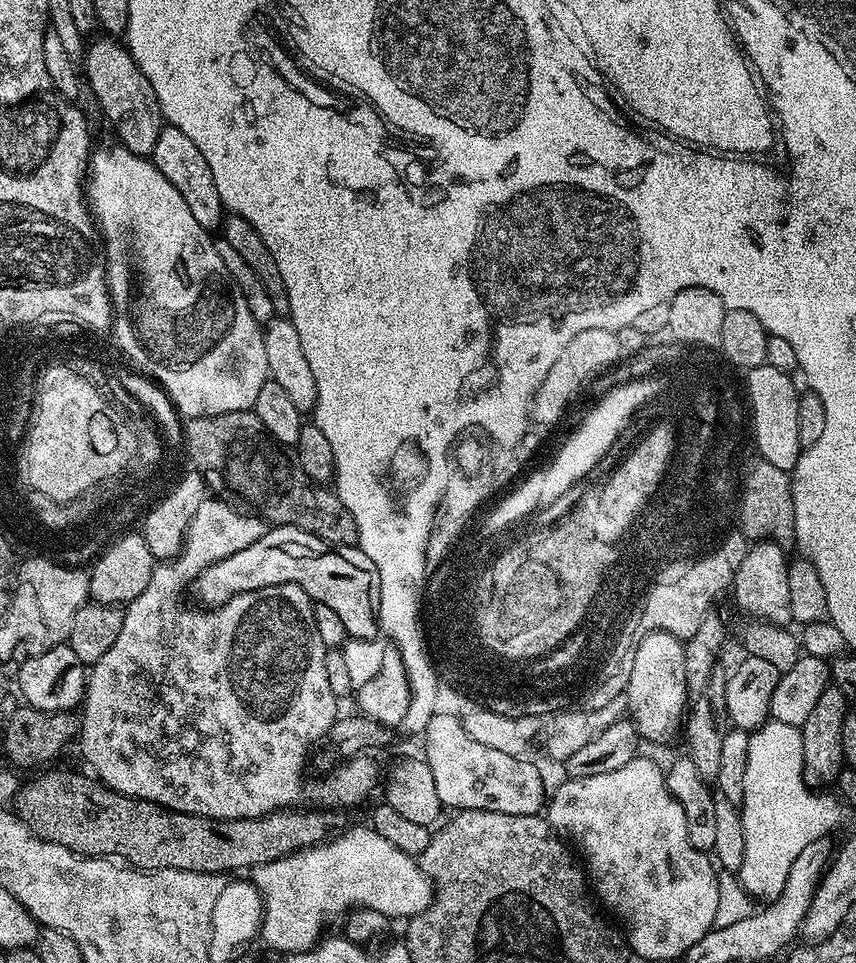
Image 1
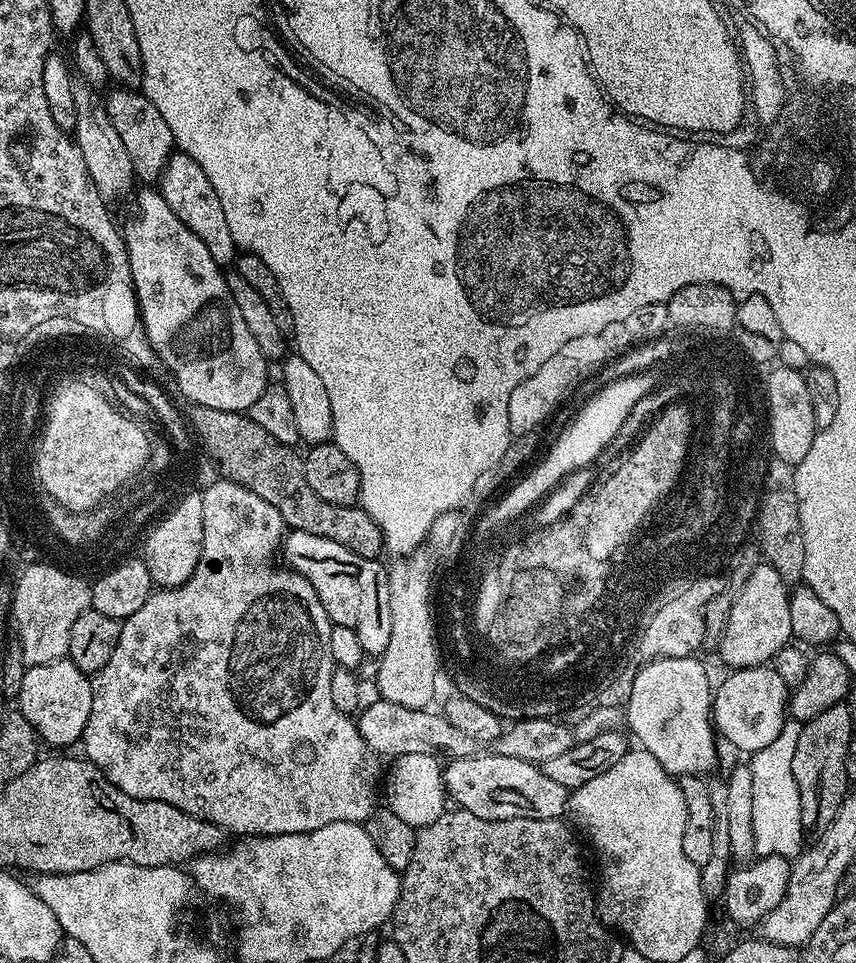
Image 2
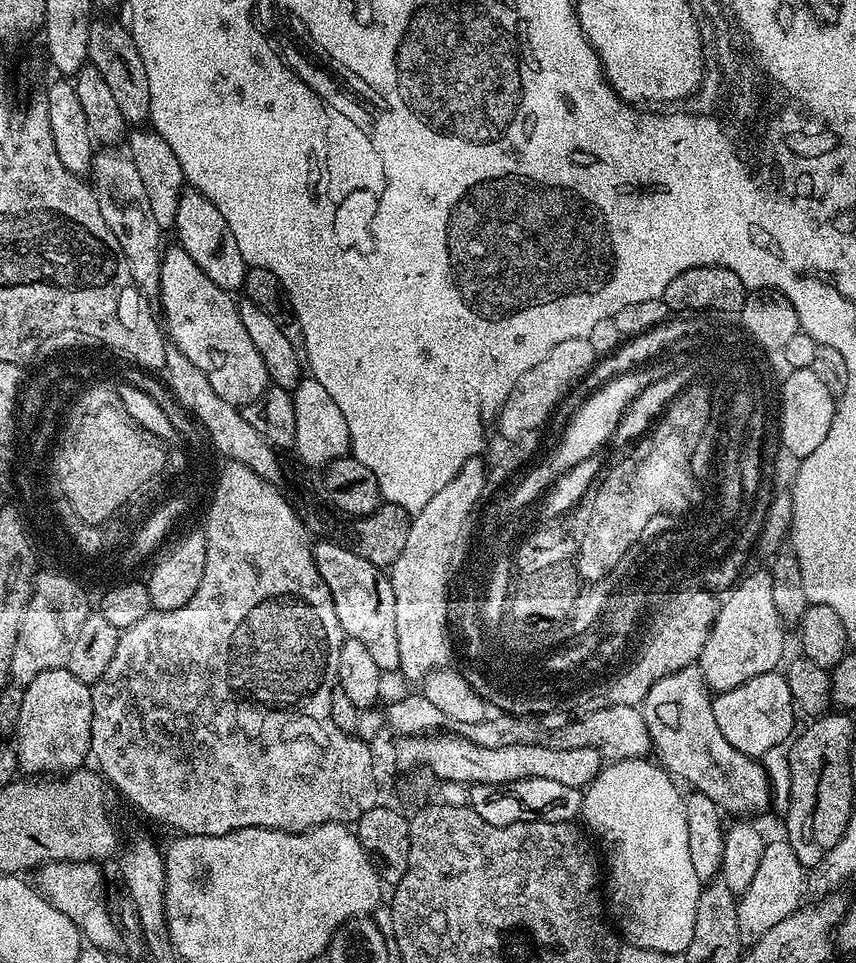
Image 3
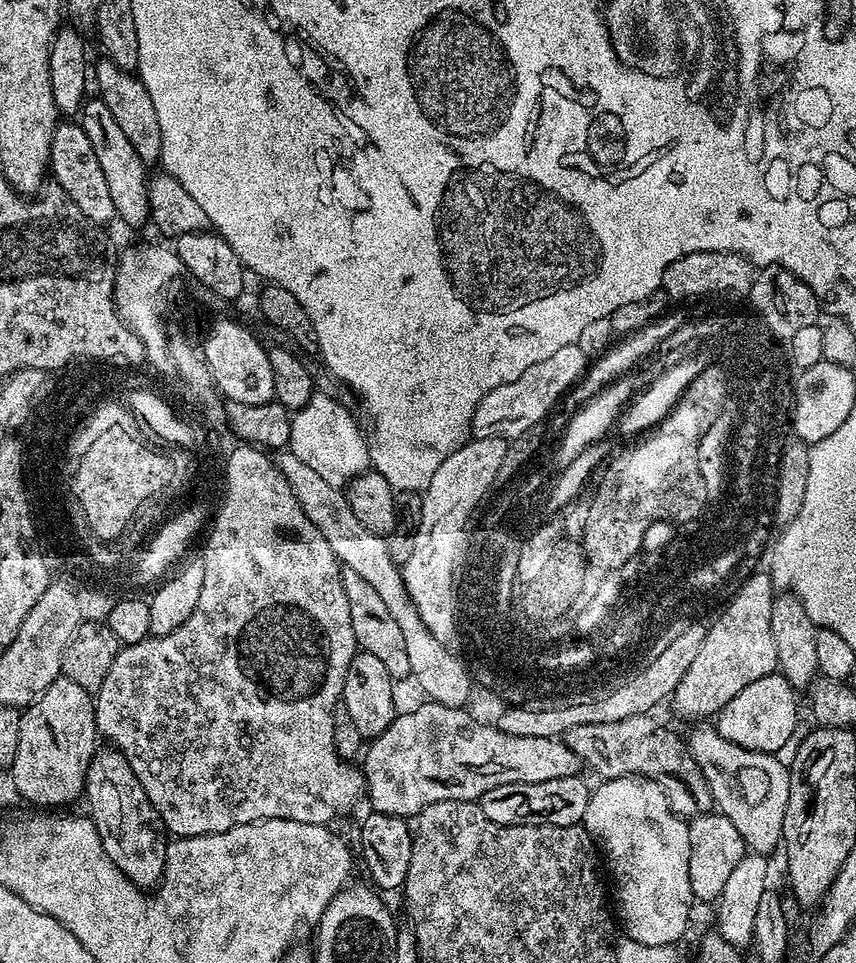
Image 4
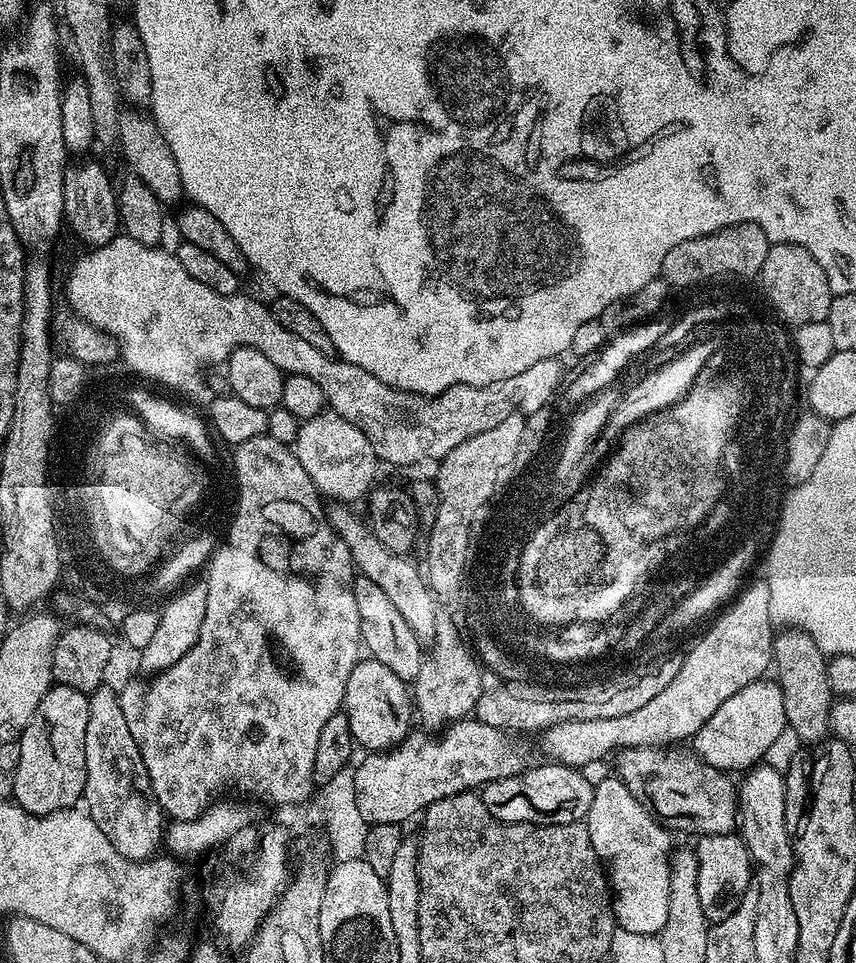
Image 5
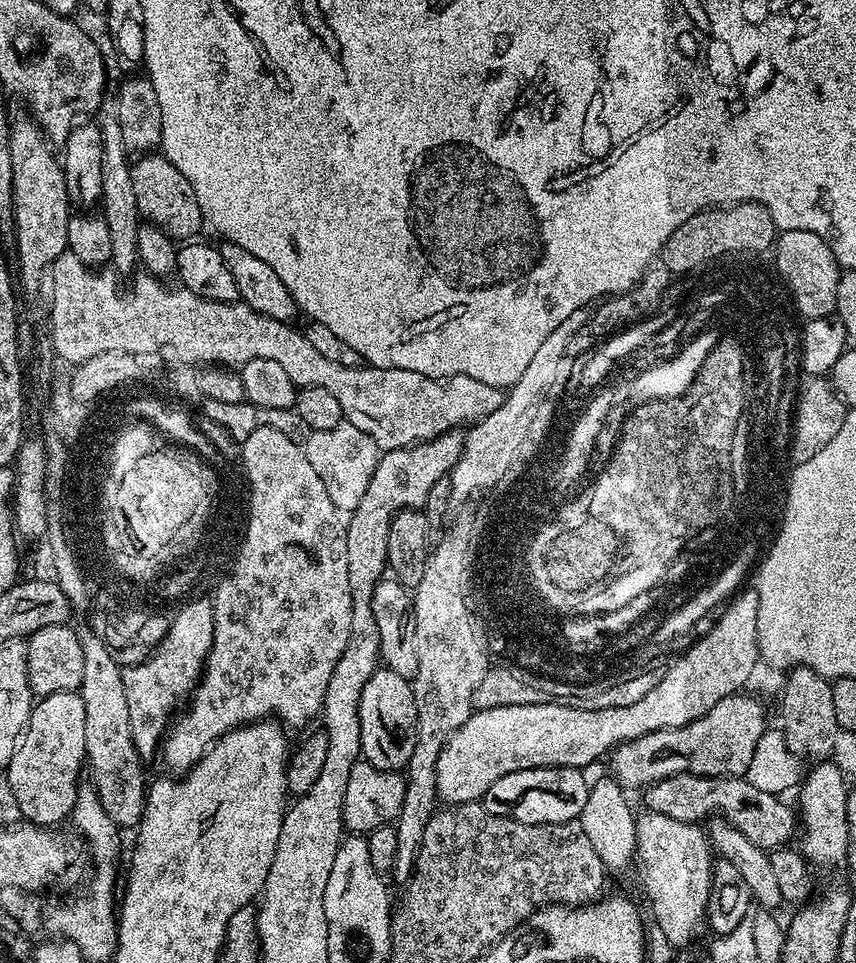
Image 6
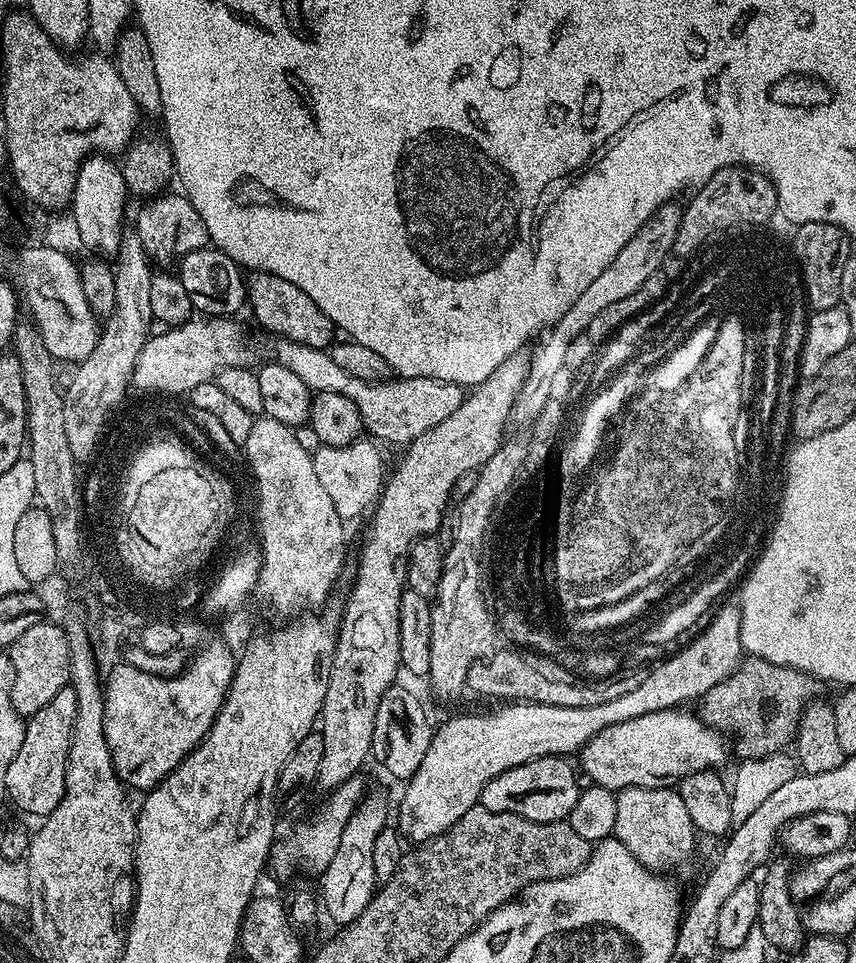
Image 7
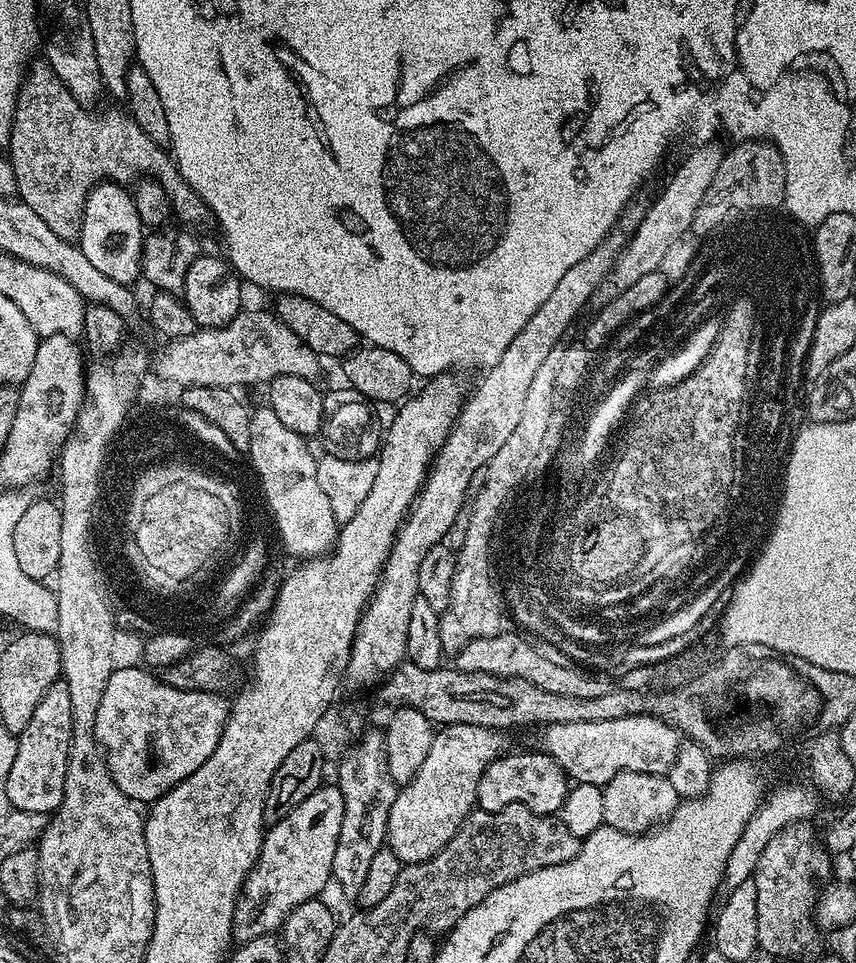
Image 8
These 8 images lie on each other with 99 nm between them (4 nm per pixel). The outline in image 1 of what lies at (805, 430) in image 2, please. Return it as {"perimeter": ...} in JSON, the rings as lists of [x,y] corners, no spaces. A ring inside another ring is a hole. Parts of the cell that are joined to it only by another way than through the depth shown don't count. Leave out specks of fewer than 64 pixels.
{"perimeter":[[[768,363],[747,369],[748,396],[746,404],[750,409],[752,440],[763,458],[782,474],[791,473],[802,451],[798,442],[798,402],[800,392],[793,377],[782,370],[774,370]]]}

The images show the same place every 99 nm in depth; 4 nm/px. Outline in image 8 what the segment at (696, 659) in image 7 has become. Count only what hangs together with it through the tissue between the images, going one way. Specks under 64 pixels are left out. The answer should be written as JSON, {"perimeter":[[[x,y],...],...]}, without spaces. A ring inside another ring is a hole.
{"perimeter":[[[446,724],[433,735],[430,750],[426,754],[426,762],[422,762],[422,770],[418,770],[415,778],[397,791],[394,806],[390,806],[386,844],[394,850],[394,854],[398,854],[401,865],[417,864],[434,858],[434,854],[438,854],[438,850],[447,846],[450,838],[454,838],[462,822],[474,810],[478,782],[482,774],[495,760],[505,755],[504,736],[503,731],[495,728],[469,724]]]}

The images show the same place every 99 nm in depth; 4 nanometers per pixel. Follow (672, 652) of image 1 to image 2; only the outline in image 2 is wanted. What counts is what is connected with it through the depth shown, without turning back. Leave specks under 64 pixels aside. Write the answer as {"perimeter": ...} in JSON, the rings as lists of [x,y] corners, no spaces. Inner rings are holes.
{"perimeter":[[[669,654],[645,663],[631,677],[632,690],[628,694],[628,728],[627,731],[634,737],[639,747],[645,748],[668,772],[669,776],[703,777],[716,764],[716,740],[712,722],[712,697],[714,695],[713,681],[708,681],[708,672],[704,664],[692,654],[675,656]]]}

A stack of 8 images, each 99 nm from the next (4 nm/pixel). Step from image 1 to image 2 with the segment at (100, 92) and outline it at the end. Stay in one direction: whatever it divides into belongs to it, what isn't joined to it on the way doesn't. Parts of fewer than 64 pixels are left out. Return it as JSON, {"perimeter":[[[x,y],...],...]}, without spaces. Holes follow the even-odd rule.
{"perimeter":[[[116,86],[113,89],[103,101],[110,114],[110,122],[114,122],[114,130],[118,130],[122,143],[126,145],[132,169],[136,171],[137,181],[148,186],[155,185],[164,172],[169,156],[174,151],[176,142],[174,134],[170,126],[166,126],[166,118],[158,114],[158,106],[154,106],[154,102],[150,102],[150,98],[145,96],[143,91],[123,86]]]}

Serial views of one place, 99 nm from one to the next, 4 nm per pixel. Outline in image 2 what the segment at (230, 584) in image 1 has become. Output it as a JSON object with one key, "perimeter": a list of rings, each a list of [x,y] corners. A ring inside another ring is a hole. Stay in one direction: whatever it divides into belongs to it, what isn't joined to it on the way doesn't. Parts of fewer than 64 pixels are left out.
{"perimeter":[[[289,531],[282,541],[283,563],[291,567],[310,586],[322,602],[333,624],[354,630],[362,650],[372,658],[379,658],[390,646],[390,586],[385,565],[379,559],[371,560],[330,542],[330,538],[318,538],[318,534]]]}

